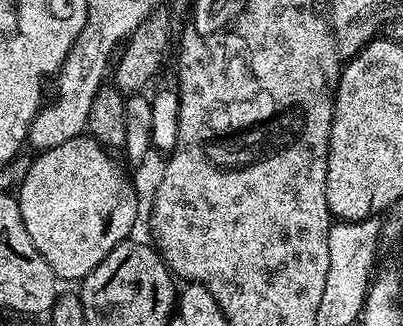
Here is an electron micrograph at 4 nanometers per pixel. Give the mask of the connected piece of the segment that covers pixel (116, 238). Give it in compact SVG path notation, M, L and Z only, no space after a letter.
M84 134L61 142L61 146L44 148L28 166L28 172L17 185L17 199L25 230L33 238L33 246L49 262L60 281L81 282L115 247L132 235L131 227L139 216L139 196L123 168L98 141Z

